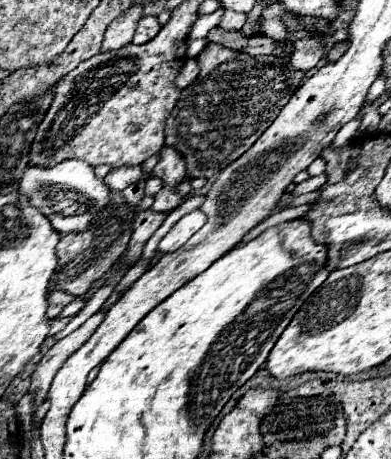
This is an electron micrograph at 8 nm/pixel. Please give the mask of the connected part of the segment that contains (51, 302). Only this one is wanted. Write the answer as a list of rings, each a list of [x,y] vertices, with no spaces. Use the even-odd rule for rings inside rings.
[[[52,291],[52,293],[48,295],[48,311],[46,311],[46,315],[48,315],[50,319],[54,319],[54,317],[62,311],[62,307],[68,305],[70,301],[74,301],[72,295],[68,295],[68,293],[64,293],[64,291]]]

